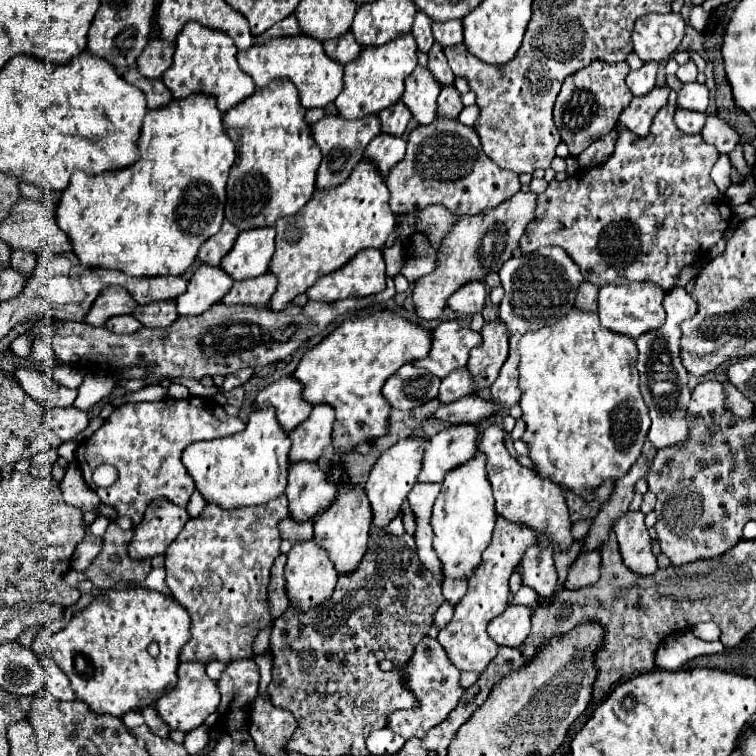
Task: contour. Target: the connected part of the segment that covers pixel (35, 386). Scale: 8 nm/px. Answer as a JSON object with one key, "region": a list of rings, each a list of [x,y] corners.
{"region":[[[17,367],[13,373],[15,373],[15,379],[19,381],[21,389],[31,399],[35,399],[37,403],[41,403],[41,407],[45,411],[55,409],[55,407],[71,407],[73,401],[75,401],[75,397],[77,397],[75,389],[67,389],[67,387],[59,385],[43,369]]]}

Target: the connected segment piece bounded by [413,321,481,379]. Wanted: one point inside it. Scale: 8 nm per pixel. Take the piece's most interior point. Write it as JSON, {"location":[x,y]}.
{"location":[451,342]}

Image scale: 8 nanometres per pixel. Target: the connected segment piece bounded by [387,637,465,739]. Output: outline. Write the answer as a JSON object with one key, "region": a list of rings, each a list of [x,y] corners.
{"region":[[[429,637],[421,639],[421,643],[415,647],[411,661],[407,665],[403,665],[401,671],[403,671],[403,677],[407,679],[407,685],[411,687],[411,691],[419,697],[421,705],[415,709],[391,713],[387,727],[405,739],[421,739],[421,737],[425,737],[425,733],[431,727],[435,727],[443,719],[447,719],[447,715],[455,709],[455,705],[463,697],[465,691],[459,687],[461,673],[457,671],[457,667],[453,667],[453,663],[449,663],[449,659],[445,659],[445,651],[439,647],[439,643]]]}

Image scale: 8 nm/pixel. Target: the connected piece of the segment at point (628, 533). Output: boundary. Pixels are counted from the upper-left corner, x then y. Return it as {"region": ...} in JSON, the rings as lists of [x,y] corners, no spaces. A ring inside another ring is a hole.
{"region":[[[627,513],[615,523],[615,535],[619,543],[619,551],[623,557],[623,563],[639,575],[653,575],[657,567],[657,559],[651,551],[651,535],[645,527],[645,515],[639,513]]]}

